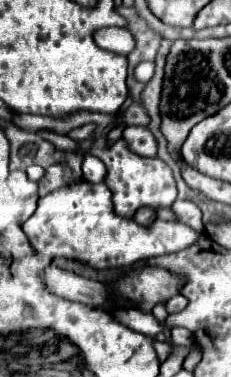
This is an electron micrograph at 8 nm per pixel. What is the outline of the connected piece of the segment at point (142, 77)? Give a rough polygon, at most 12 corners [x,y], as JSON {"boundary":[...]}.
{"boundary":[[140,61],[134,79],[146,83],[154,73],[154,63]]}

